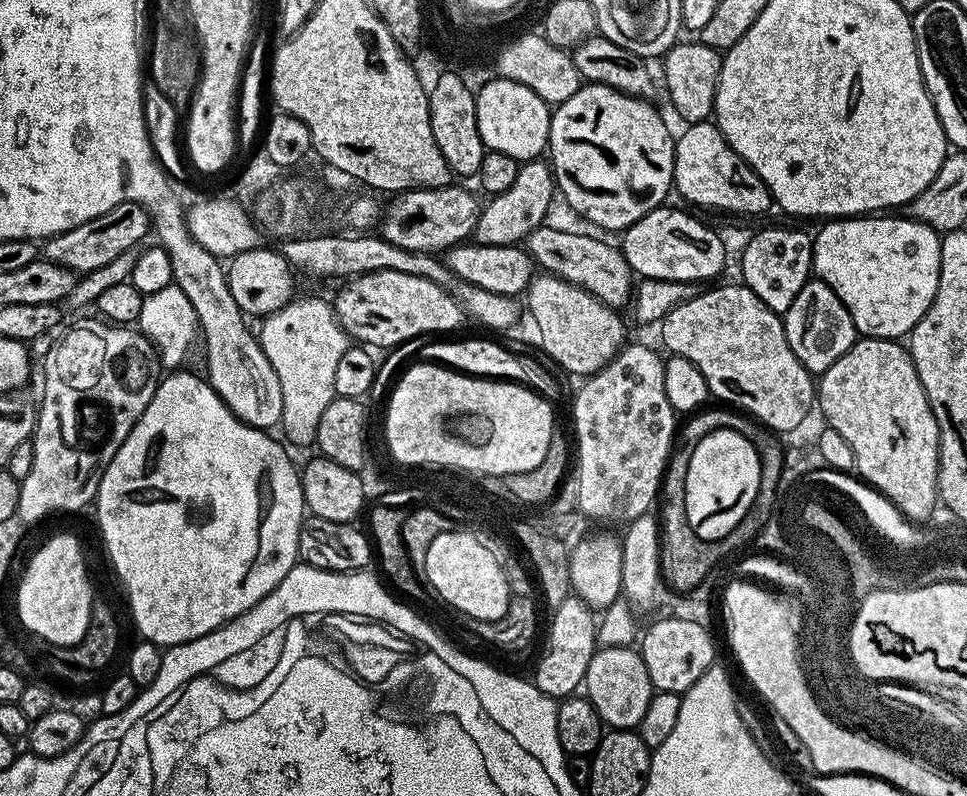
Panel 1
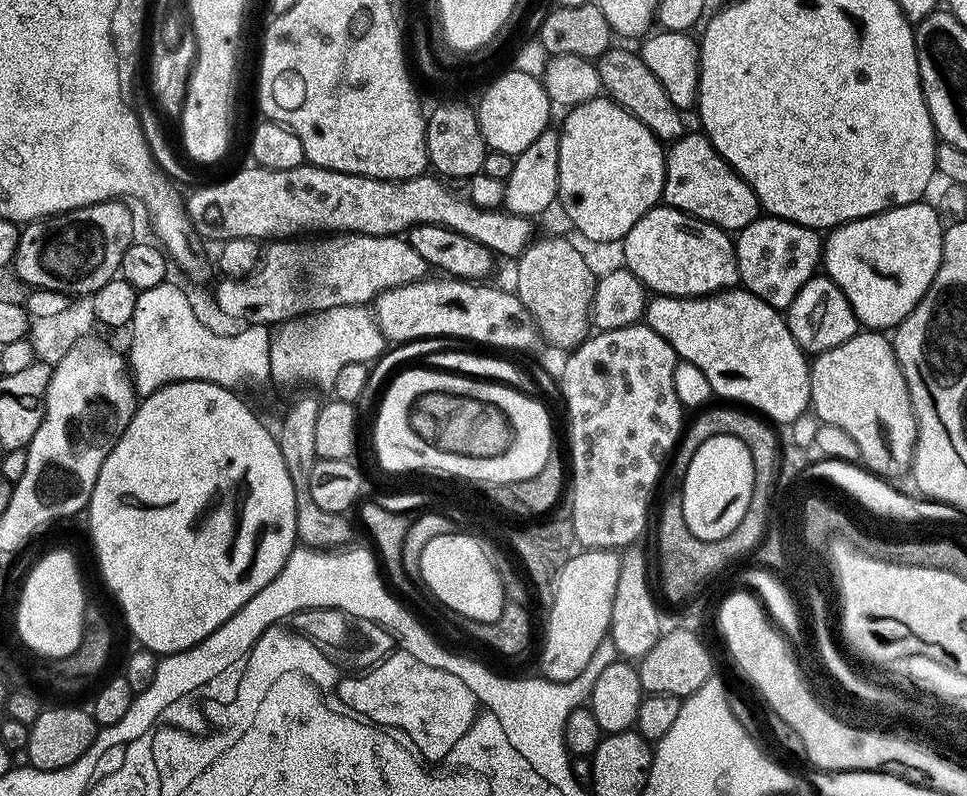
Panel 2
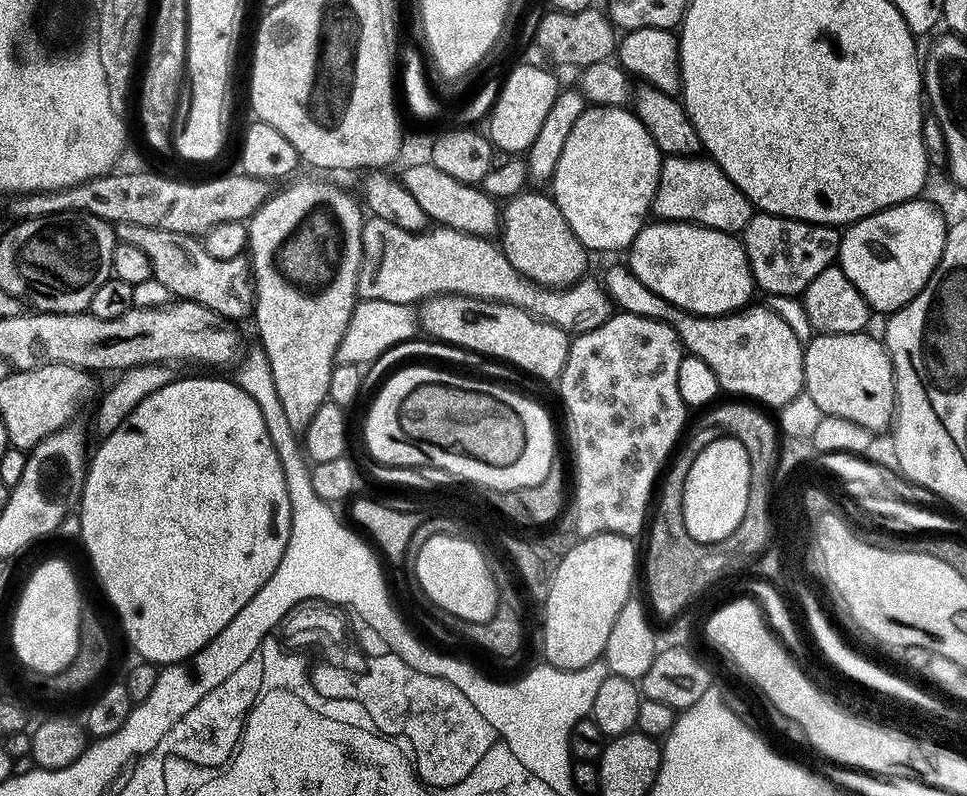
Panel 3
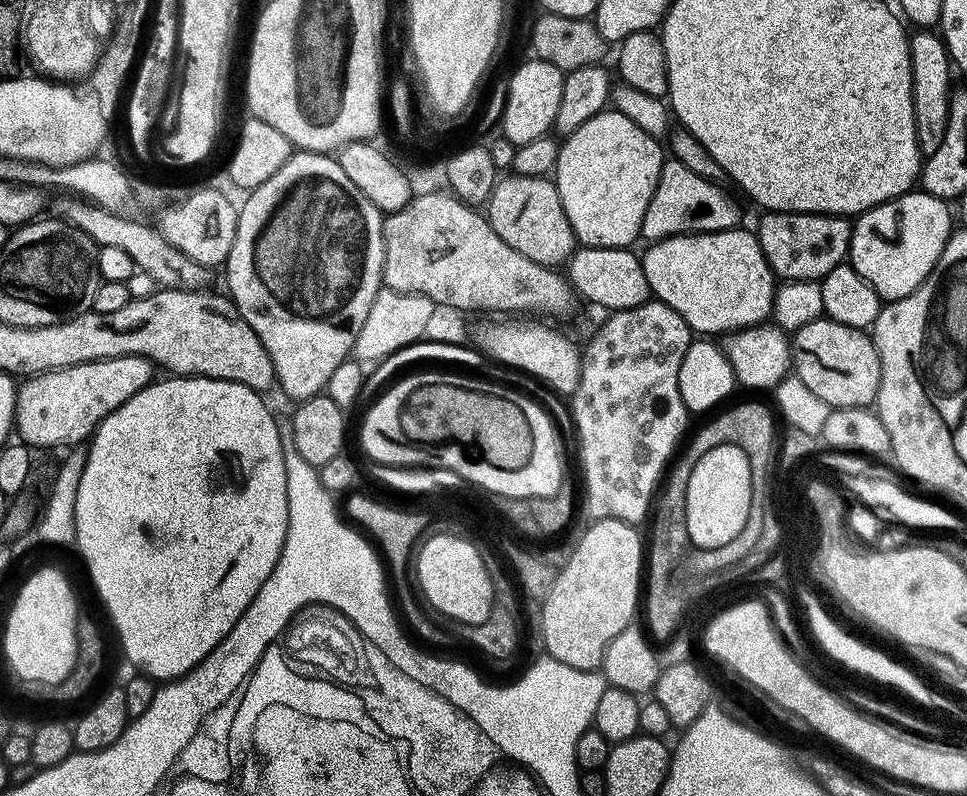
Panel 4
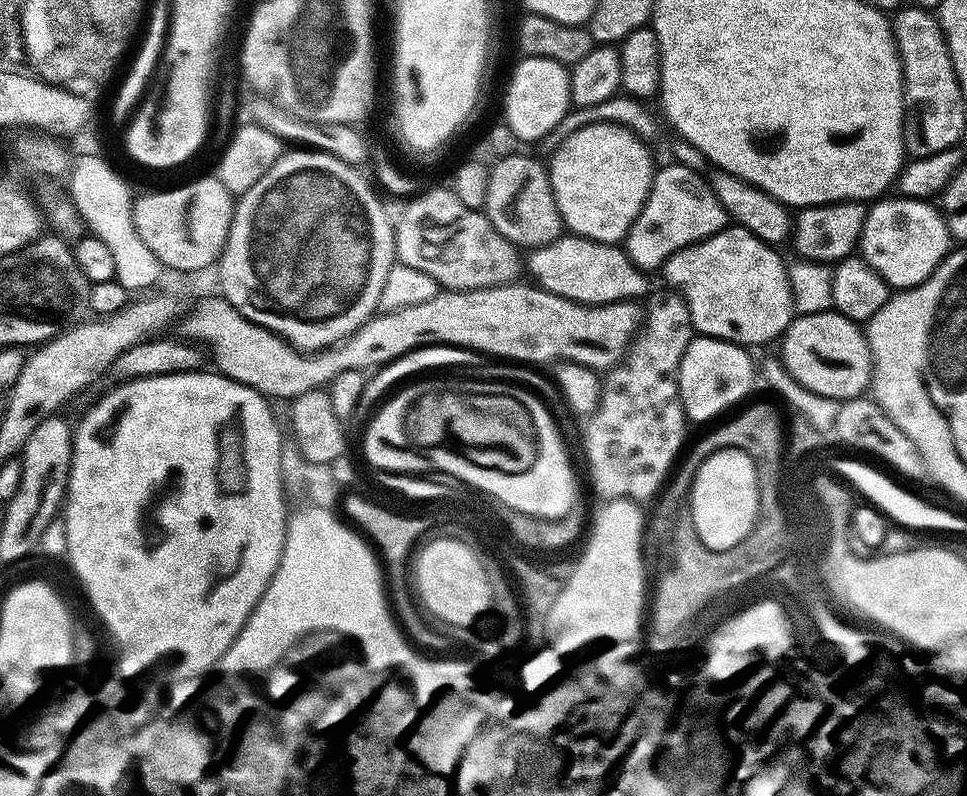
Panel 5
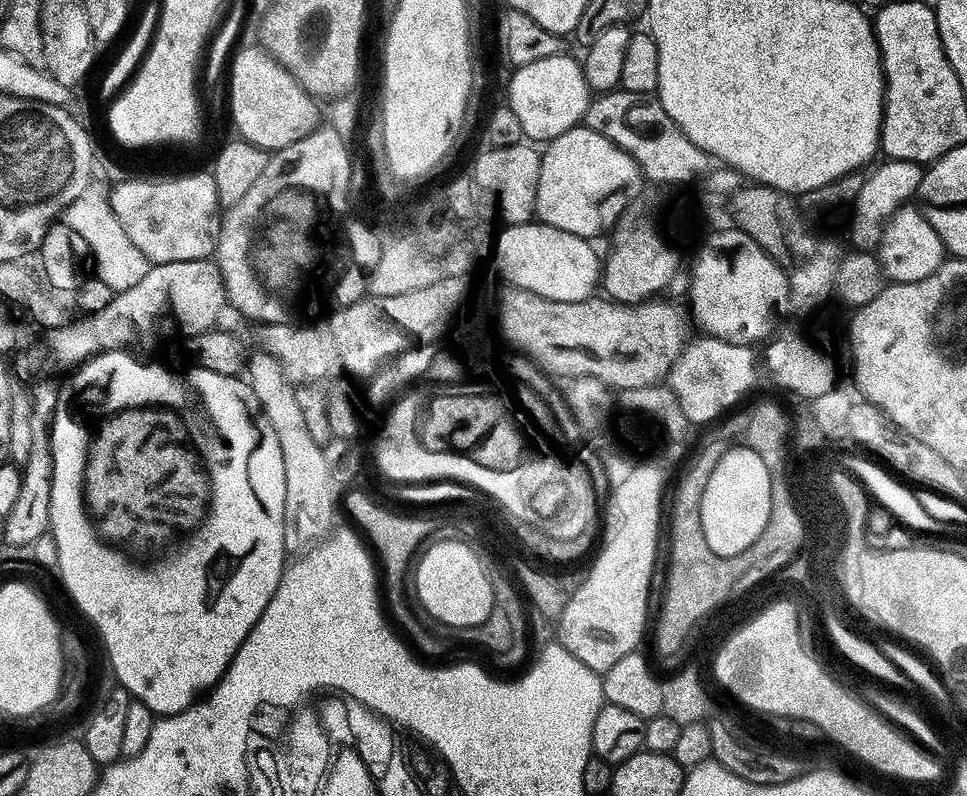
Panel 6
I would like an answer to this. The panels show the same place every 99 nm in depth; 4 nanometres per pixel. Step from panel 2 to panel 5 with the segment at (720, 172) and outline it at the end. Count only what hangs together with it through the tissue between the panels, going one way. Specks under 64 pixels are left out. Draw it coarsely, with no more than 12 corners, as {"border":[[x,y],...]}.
{"border":[[657,167],[626,237],[641,270],[729,227],[701,173]]}

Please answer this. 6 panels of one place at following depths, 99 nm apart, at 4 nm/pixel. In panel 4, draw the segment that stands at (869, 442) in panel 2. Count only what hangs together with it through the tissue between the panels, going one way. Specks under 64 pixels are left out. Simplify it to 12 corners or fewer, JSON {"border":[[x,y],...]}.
{"border":[[865,329],[796,330],[794,375],[829,409],[866,408],[880,359]]}

